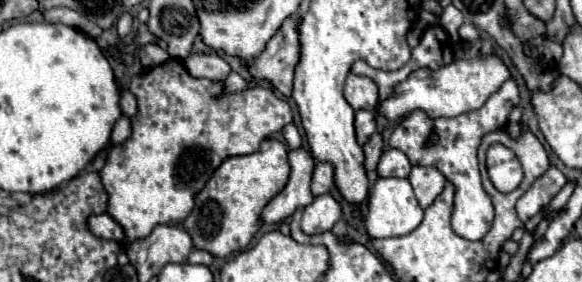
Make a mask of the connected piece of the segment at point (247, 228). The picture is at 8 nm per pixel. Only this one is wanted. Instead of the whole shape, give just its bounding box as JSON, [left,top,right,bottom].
[182,140,288,258]

